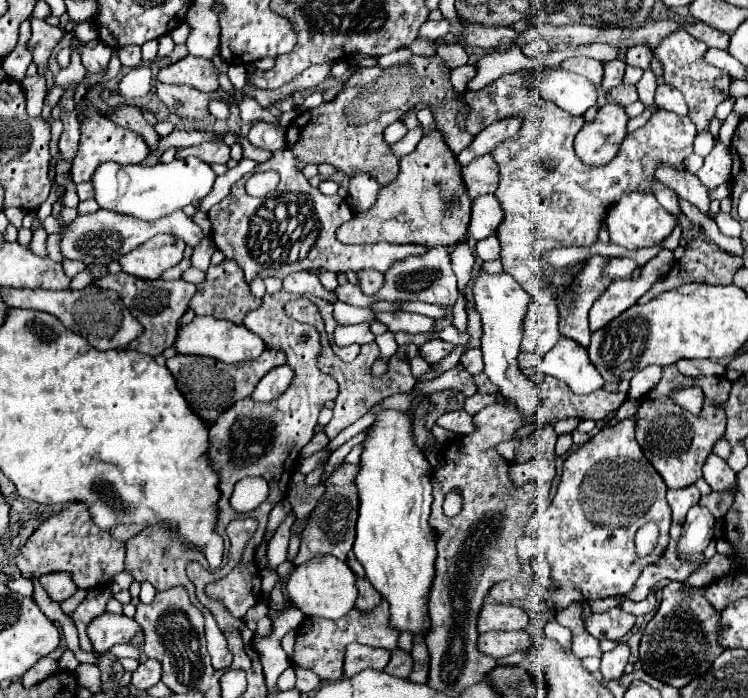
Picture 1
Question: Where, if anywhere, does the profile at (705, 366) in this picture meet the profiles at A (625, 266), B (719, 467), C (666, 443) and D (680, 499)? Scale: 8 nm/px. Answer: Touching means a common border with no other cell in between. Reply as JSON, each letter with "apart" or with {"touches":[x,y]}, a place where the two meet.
{"A":"apart","B":"apart","C":{"touches":[696,375]},"D":"apart"}

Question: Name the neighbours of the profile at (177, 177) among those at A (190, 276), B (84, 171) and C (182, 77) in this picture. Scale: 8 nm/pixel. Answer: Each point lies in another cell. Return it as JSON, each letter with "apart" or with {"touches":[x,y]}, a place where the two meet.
{"A":"apart","B":{"touches":[112,161]},"C":"apart"}

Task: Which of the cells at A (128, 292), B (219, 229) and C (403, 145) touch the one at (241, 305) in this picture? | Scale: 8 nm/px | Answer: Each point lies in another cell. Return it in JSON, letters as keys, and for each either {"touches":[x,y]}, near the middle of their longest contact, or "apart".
{"A":{"touches":[192,295]},"B":{"touches":[240,268]},"C":"apart"}

